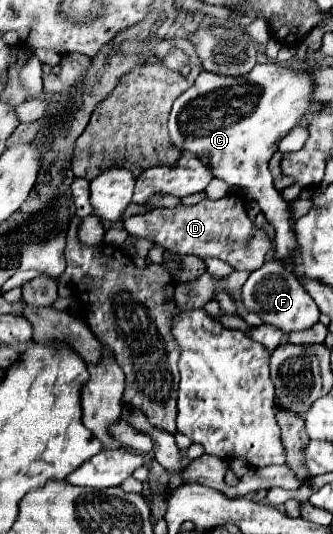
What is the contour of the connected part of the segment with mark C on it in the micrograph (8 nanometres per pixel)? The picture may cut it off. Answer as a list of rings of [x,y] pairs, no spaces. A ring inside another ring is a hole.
[[[267,63],[267,65],[255,65],[251,73],[243,77],[223,77],[209,71],[201,71],[197,81],[173,103],[171,115],[169,115],[169,137],[175,147],[181,151],[195,153],[205,161],[205,165],[211,169],[213,177],[223,179],[227,185],[241,189],[247,199],[259,203],[261,211],[265,213],[265,219],[275,227],[275,243],[277,243],[277,257],[289,257],[297,245],[295,245],[295,233],[291,229],[293,217],[289,211],[289,203],[283,201],[281,193],[273,187],[273,177],[267,169],[267,161],[277,151],[279,139],[291,131],[301,119],[309,113],[311,107],[311,93],[313,93],[313,77],[307,71],[293,71],[283,67],[281,63]],[[251,117],[251,123],[241,123],[243,119]]]

